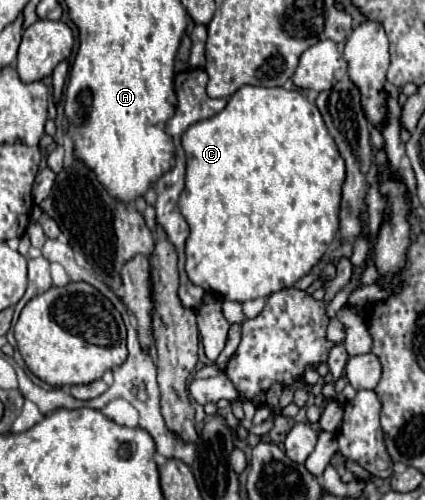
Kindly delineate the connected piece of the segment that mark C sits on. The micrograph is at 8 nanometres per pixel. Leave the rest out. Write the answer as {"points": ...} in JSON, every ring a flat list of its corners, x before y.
{"points":[[242,86,228,98,228,104,222,112,218,112,216,116,208,120,200,120,186,130,186,134,182,136,182,148,186,152,186,188,180,194,178,208,190,226,190,236,186,240,186,272,188,272,188,278,196,286,202,286,206,292,214,292,222,296,224,300,246,302,246,300,254,300,258,296,270,296,272,292,294,286,304,274,308,274,324,258,328,244,334,240,340,226,340,220,338,220,340,200,342,200,340,190,342,190,346,172,344,172,344,160,338,154,338,148,332,136,328,134,316,104,308,102,298,90]]}

